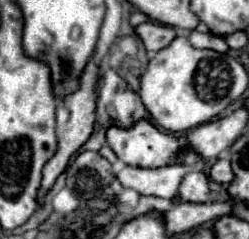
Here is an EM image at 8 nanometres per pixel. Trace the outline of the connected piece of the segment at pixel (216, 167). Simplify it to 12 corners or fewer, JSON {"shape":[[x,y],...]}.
{"shape":[[227,159],[215,161],[209,179],[221,185],[233,179]]}

